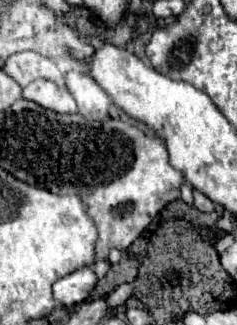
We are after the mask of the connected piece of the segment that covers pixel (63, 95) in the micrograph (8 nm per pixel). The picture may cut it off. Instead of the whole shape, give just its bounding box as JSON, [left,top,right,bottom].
[21,80,75,114]

